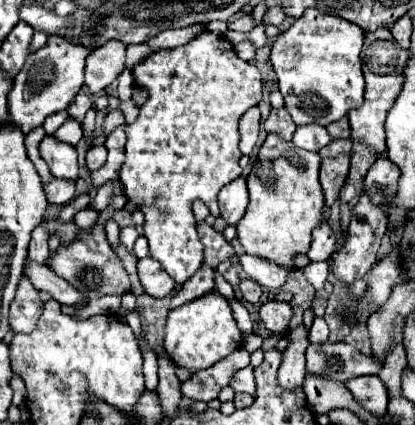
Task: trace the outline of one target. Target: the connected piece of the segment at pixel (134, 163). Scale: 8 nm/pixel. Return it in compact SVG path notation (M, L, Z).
M204 31L188 45L176 49L162 49L146 57L132 69L134 83L144 87L150 97L140 107L140 115L132 125L126 125L126 161L120 169L120 181L130 201L138 203L146 215L144 237L148 239L150 257L156 259L166 273L178 283L186 283L202 265L202 243L196 233L196 219L190 209L192 201L200 199L206 203L210 213L218 217L218 191L240 177L240 149L238 149L238 123L242 115L260 103L262 99L262 75L254 63L242 61L232 45Z

